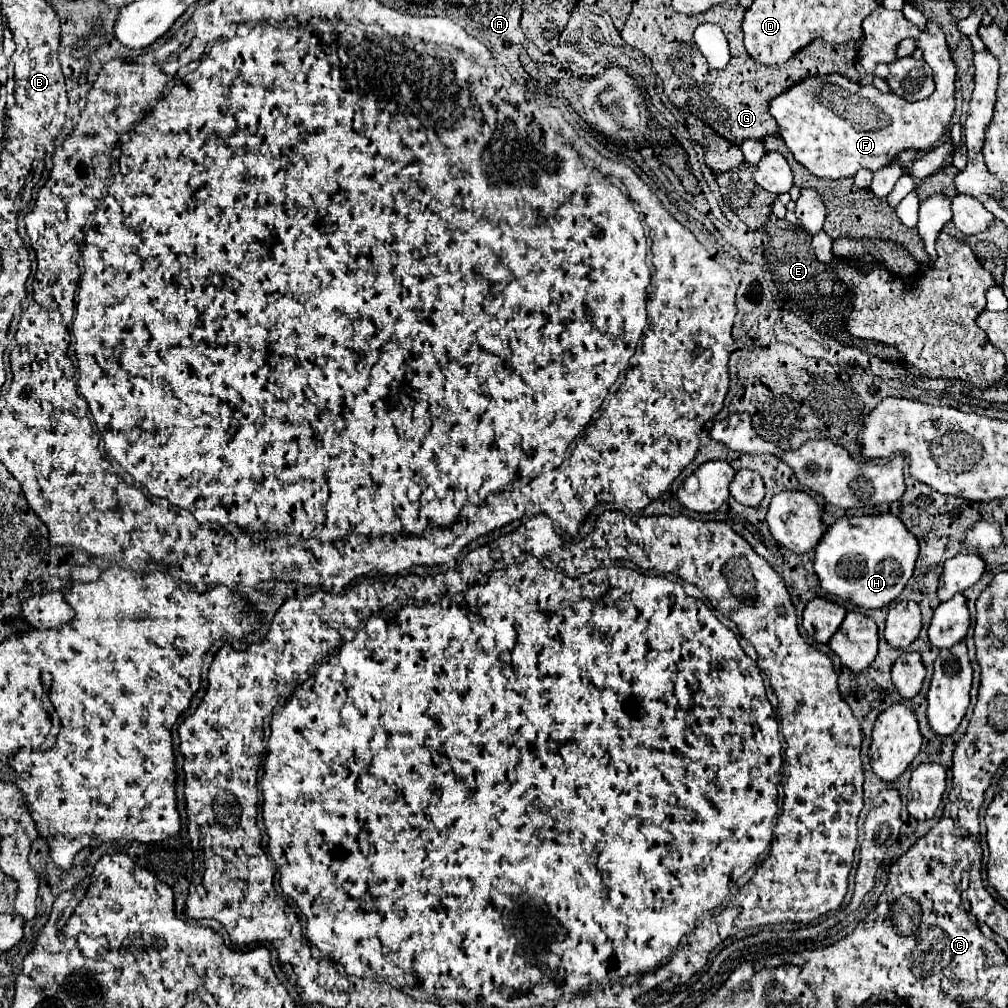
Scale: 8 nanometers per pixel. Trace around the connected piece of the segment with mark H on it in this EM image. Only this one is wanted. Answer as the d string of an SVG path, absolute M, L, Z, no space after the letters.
M892 513L842 517L822 535L816 547L814 569L822 589L830 597L850 601L864 609L878 609L892 603L914 573L918 541Z

